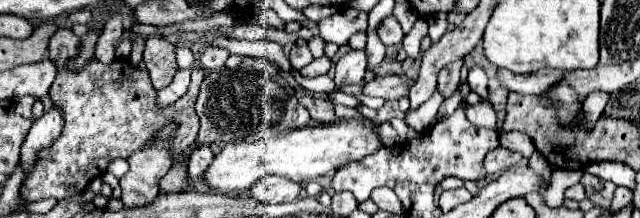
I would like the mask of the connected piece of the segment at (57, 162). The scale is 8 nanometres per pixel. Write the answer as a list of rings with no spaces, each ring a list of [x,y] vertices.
[[[57,29],[49,43],[49,59],[57,67],[55,83],[49,89],[49,97],[55,109],[63,111],[65,125],[59,139],[39,151],[35,167],[27,173],[21,195],[25,201],[39,199],[57,199],[81,195],[91,179],[101,177],[113,159],[129,159],[135,151],[145,147],[157,137],[165,125],[175,125],[177,129],[171,135],[169,151],[173,161],[177,161],[187,147],[197,139],[199,117],[193,109],[197,101],[205,71],[193,67],[189,91],[179,97],[171,107],[157,105],[157,93],[151,87],[149,75],[145,69],[137,69],[129,59],[119,59],[105,65],[99,59],[89,59],[81,69],[69,69],[69,61],[81,51],[81,39],[71,29]]]

